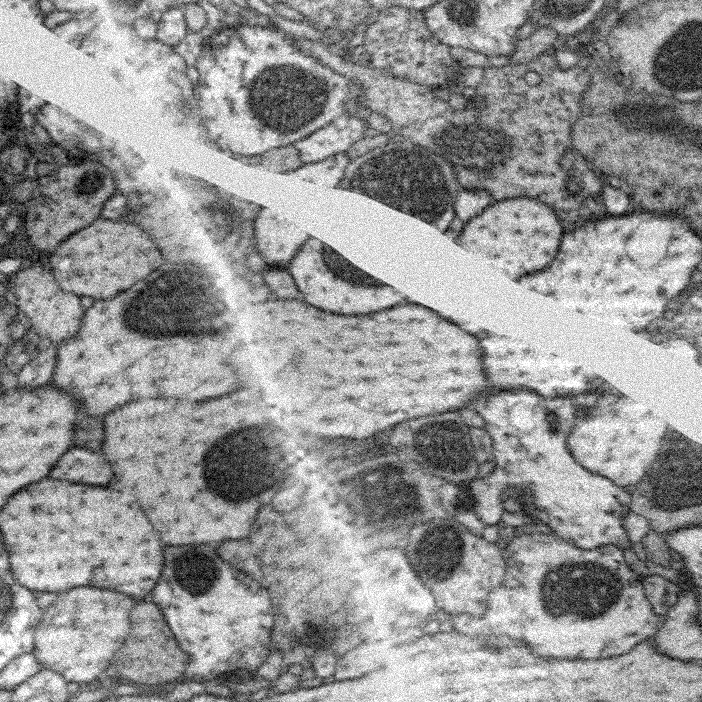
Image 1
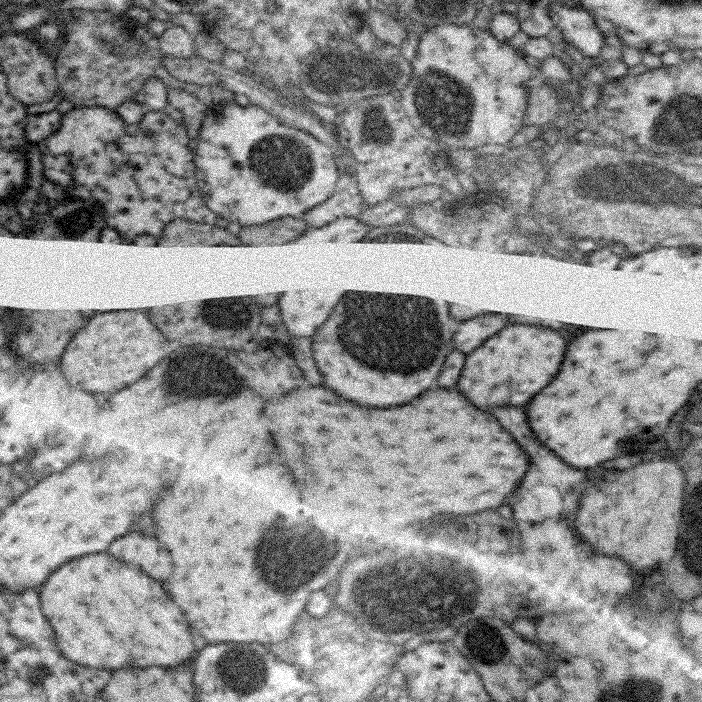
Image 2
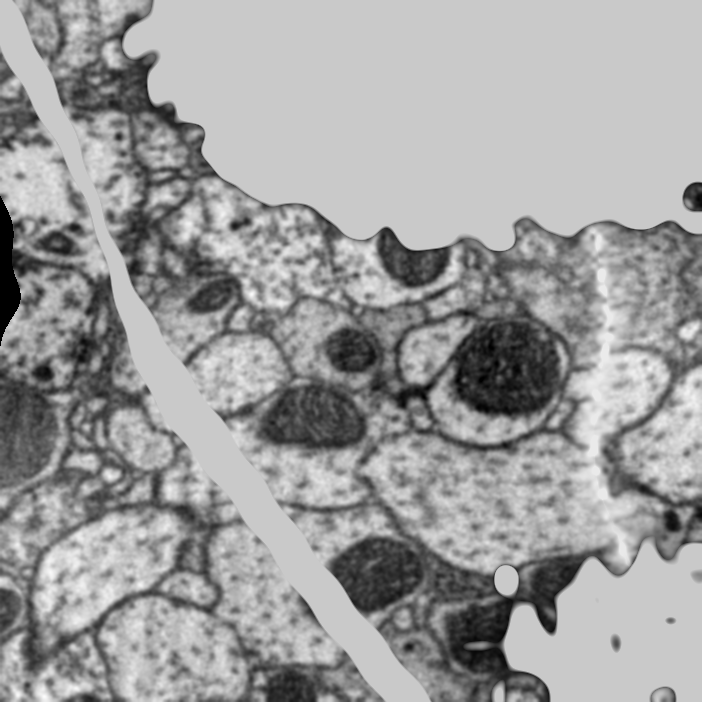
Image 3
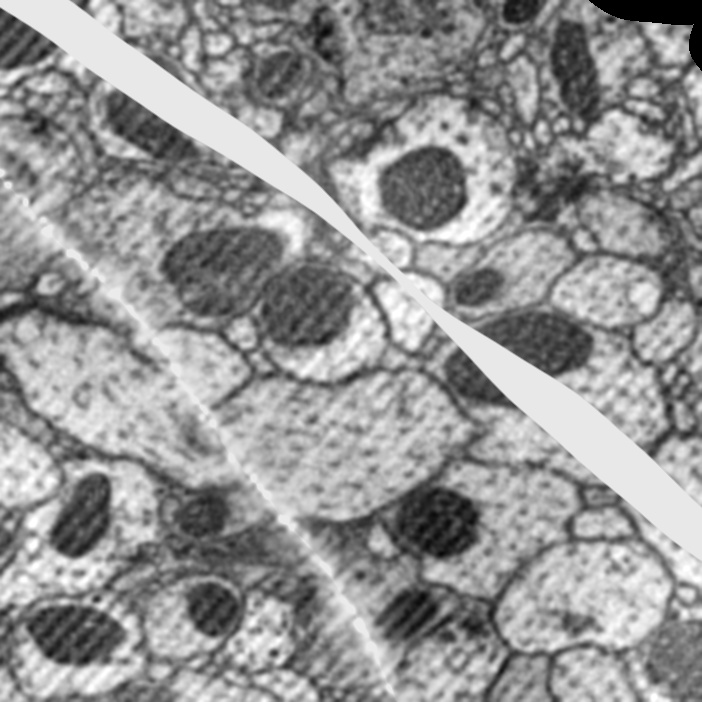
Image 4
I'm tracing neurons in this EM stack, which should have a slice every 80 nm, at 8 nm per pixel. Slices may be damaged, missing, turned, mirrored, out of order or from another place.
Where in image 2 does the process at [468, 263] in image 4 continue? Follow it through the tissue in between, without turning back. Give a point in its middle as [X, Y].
[268, 241]

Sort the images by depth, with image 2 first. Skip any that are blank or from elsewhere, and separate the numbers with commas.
2, 3, 1, 4

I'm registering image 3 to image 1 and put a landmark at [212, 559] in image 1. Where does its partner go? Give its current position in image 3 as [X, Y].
[305, 682]

